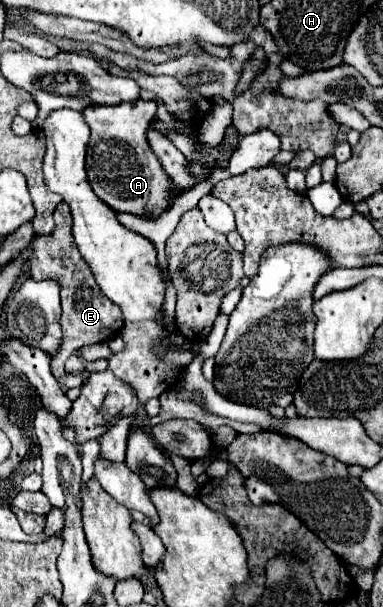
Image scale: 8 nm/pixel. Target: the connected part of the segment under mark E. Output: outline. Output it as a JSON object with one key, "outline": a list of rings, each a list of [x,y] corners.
{"outline":[[[61,201],[53,213],[55,217],[55,229],[49,235],[39,235],[33,239],[33,253],[29,257],[29,275],[31,279],[53,279],[61,285],[61,303],[63,303],[63,315],[61,315],[61,329],[63,329],[63,341],[51,361],[51,373],[55,377],[63,375],[63,363],[71,357],[71,353],[83,345],[93,345],[101,341],[111,341],[117,337],[123,329],[123,315],[119,313],[119,307],[103,295],[99,289],[93,271],[83,261],[83,257],[77,251],[77,245],[71,235],[71,213],[65,201]]]}

